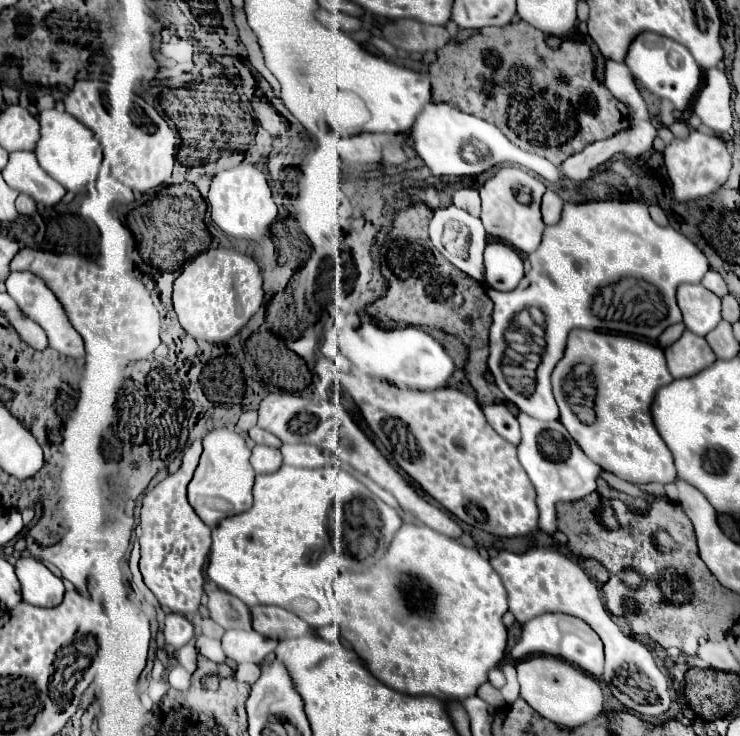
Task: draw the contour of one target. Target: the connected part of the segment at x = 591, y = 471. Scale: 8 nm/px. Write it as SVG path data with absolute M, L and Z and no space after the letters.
M519 414L521 434L523 440L519 444L519 462L523 464L525 472L529 474L535 490L537 490L537 506L539 506L539 528L547 534L557 530L555 526L555 504L561 500L579 500L591 492L595 492L597 476L605 474L607 470L593 462L577 442L571 440L569 432L563 428L559 420L543 422L535 420L527 414Z

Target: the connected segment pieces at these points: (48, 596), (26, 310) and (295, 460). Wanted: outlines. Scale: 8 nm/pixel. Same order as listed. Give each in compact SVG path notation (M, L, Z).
M31 556L19 558L15 574L21 582L21 596L25 602L43 608L55 608L63 600L63 580L57 578L45 564Z
M11 272L11 276L7 278L7 294L17 302L17 306L21 308L21 312L27 318L35 320L41 328L45 328L45 334L49 338L49 346L53 350L57 350L69 358L83 358L85 356L81 334L71 326L63 304L59 302L59 298L51 292L51 288L39 276L31 274L31 272Z
M283 444L283 462L297 468L319 468L327 464L327 456L321 448L311 444Z

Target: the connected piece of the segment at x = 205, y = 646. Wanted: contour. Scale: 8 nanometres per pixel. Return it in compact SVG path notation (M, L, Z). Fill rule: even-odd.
M199 636L197 638L197 650L199 654L203 654L205 658L213 660L213 662L225 662L225 652L221 648L221 642L219 640L213 640L213 638L207 638L207 636Z

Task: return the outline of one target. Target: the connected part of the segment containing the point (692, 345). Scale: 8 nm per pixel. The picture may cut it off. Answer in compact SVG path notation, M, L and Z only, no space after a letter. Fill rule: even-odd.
M685 330L683 336L671 348L665 348L665 358L673 378L695 376L717 360L707 340L701 336L695 336L689 330Z

